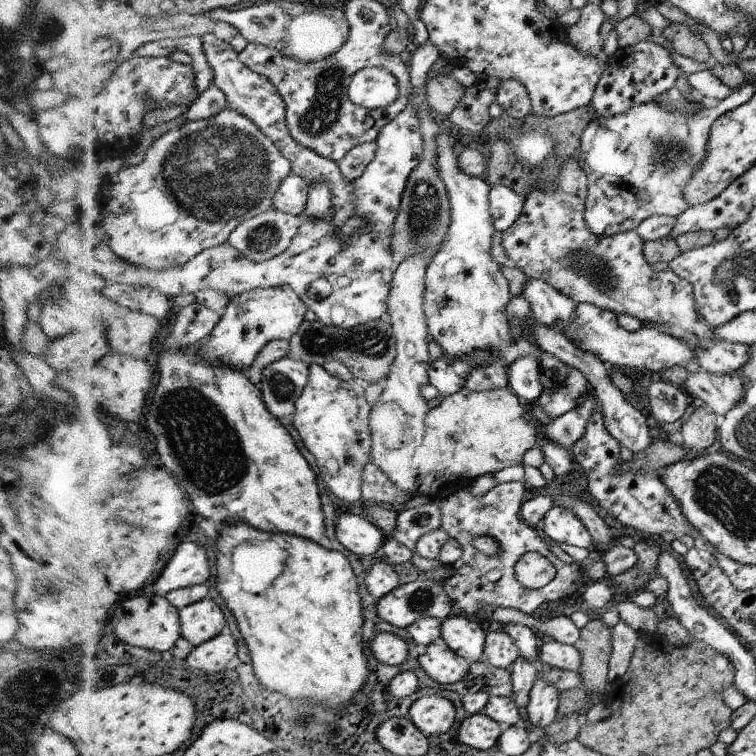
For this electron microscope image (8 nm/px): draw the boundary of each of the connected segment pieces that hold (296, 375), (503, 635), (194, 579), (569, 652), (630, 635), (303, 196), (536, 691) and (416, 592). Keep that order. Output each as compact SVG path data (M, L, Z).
M288 356L263 371L260 390L276 418L294 417L297 403L310 384L310 365Z
M487 628L487 642L483 659L495 668L506 670L518 661L518 650L514 640L502 628L492 630Z
M183 542L153 582L156 594L167 597L172 590L206 584L212 574L203 542Z
M545 639L539 648L539 665L578 672L583 665L583 658L578 648L573 645L564 645L553 639Z
M619 622L612 629L612 654L608 664L607 678L610 682L621 678L630 667L638 634L624 622Z
M292 175L276 194L275 209L305 217L311 198L311 184L302 175Z
M537 677L528 702L528 720L540 728L547 728L558 716L560 691L546 678Z
M420 578L378 599L376 609L381 621L400 629L407 629L424 618L444 620L451 615L450 600L443 585Z

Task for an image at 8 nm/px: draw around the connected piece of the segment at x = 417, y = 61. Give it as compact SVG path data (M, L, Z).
M428 39L426 44L418 46L417 49L412 49L412 60L407 64L409 70L410 86L412 94L420 94L426 86L426 74L430 74L432 64L441 58L438 47L434 46Z

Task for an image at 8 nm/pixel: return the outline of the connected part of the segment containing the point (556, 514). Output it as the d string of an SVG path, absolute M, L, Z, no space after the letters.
M554 506L539 525L542 535L558 545L564 543L590 549L590 534L583 520L566 506Z

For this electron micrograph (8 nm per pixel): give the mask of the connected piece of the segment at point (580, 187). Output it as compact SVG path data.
M570 157L556 180L554 190L532 188L530 194L525 196L524 207L520 217L506 231L502 232L502 246L507 250L508 259L513 266L520 268L526 276L532 279L544 280L550 283L555 290L566 294L574 302L589 303L614 311L616 316L626 314L635 317L644 327L656 328L664 333L680 338L682 342L692 344L696 352L696 362L704 371L716 376L730 376L738 370L742 370L746 362L750 360L750 346L726 342L726 340L714 340L715 328L710 328L708 322L699 314L696 307L694 288L688 280L680 278L672 270L666 272L654 272L651 265L643 256L642 244L638 232L633 230L612 236L599 236L588 230L586 226L586 190L588 190L588 178L586 171L576 162L575 157Z

